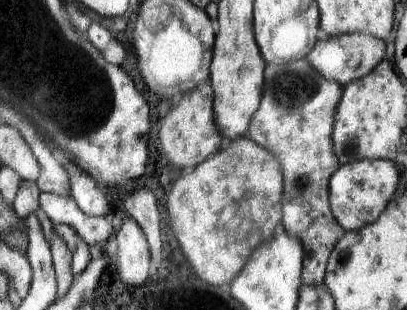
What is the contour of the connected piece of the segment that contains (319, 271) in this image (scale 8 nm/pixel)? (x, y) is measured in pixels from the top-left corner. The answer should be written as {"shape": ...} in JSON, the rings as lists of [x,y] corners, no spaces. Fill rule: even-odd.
{"shape":[[[304,58],[291,63],[265,65],[264,86],[258,110],[254,113],[246,136],[273,154],[283,172],[283,195],[281,228],[295,236],[302,245],[304,256],[302,282],[304,285],[323,284],[327,262],[334,245],[345,231],[337,223],[329,203],[329,180],[341,165],[333,149],[331,137],[335,110],[343,87],[336,81],[326,80]]]}

